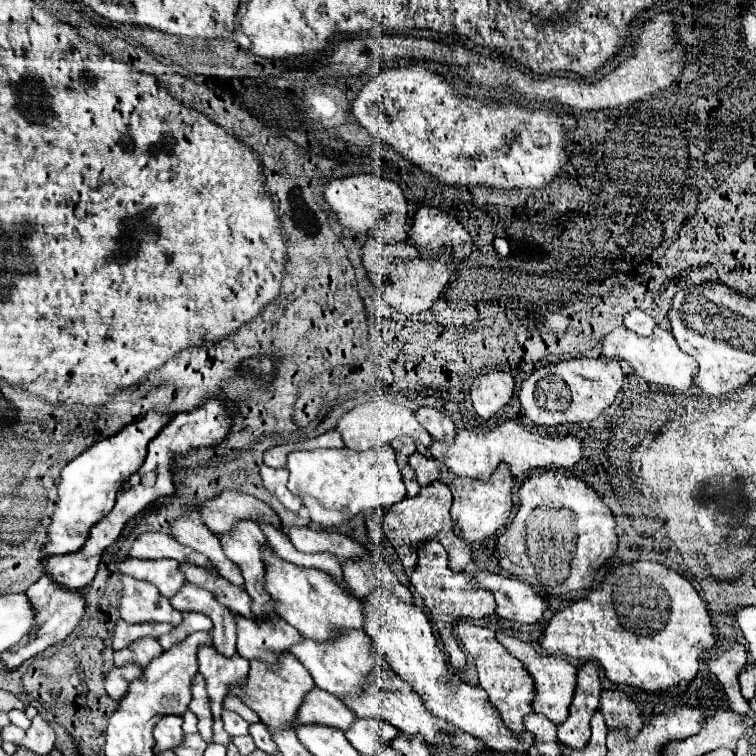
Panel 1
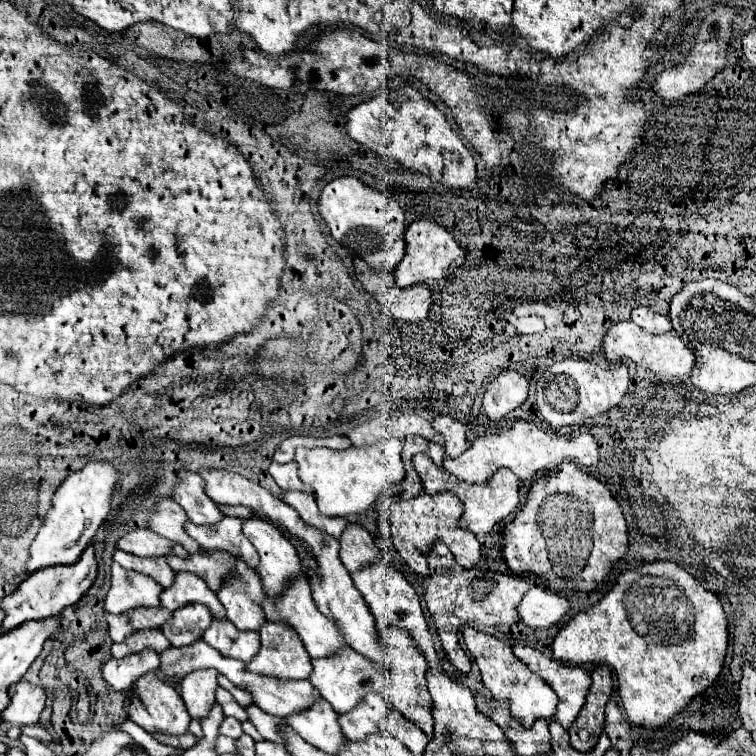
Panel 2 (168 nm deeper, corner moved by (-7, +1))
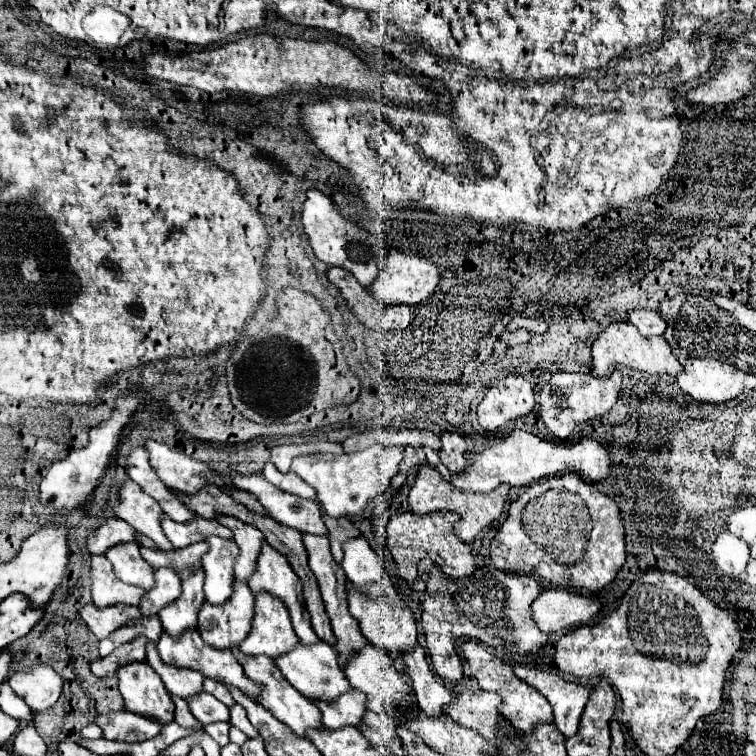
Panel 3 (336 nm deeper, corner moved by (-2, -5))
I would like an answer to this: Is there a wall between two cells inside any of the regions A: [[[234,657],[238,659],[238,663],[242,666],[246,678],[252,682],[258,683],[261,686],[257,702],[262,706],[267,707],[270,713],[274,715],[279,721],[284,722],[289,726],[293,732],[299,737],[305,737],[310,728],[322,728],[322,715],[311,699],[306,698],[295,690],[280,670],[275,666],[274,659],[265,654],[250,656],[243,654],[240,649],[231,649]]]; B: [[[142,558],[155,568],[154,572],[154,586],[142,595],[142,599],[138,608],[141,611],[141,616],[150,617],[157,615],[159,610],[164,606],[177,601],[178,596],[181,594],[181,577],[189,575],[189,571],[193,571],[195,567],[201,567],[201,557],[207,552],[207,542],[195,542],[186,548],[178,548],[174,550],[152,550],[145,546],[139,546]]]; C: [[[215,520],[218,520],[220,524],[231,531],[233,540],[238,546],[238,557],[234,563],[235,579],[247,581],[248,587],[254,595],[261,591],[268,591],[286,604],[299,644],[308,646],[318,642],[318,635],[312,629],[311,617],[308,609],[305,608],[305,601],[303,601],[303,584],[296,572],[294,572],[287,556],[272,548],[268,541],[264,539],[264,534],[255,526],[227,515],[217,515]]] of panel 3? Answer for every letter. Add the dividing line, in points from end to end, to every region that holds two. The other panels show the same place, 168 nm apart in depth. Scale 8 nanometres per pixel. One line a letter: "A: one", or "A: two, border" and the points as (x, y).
A: one
B: two, border (155, 569), (163, 566), (171, 567), (180, 577)
C: two, border (263, 538), (255, 566), (248, 581)

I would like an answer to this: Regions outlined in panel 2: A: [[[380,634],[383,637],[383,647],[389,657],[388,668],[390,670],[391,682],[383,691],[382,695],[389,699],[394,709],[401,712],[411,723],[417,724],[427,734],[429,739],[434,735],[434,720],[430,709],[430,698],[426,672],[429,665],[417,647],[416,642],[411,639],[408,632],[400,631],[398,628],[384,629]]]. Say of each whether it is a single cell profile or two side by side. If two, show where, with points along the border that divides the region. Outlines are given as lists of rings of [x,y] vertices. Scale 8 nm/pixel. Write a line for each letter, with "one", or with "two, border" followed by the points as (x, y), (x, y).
A: one

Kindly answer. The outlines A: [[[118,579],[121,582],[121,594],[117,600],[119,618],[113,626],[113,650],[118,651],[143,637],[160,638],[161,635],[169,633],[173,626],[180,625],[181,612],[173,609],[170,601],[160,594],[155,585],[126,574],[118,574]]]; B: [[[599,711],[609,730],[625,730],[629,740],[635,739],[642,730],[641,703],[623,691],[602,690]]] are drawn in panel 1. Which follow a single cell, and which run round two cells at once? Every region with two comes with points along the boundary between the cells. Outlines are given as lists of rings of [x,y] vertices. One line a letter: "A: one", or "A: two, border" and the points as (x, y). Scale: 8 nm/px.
A: two, border (119, 618), (132, 623), (164, 621), (172, 626)
B: one

